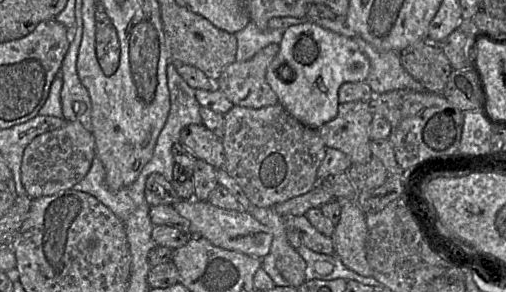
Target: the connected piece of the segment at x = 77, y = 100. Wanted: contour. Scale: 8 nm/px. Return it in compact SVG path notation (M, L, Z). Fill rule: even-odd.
M67 28L69 49L62 61L59 76L62 78L61 105L62 116L66 121L78 121L91 131L91 101L87 89L79 80L76 62L81 29Z

